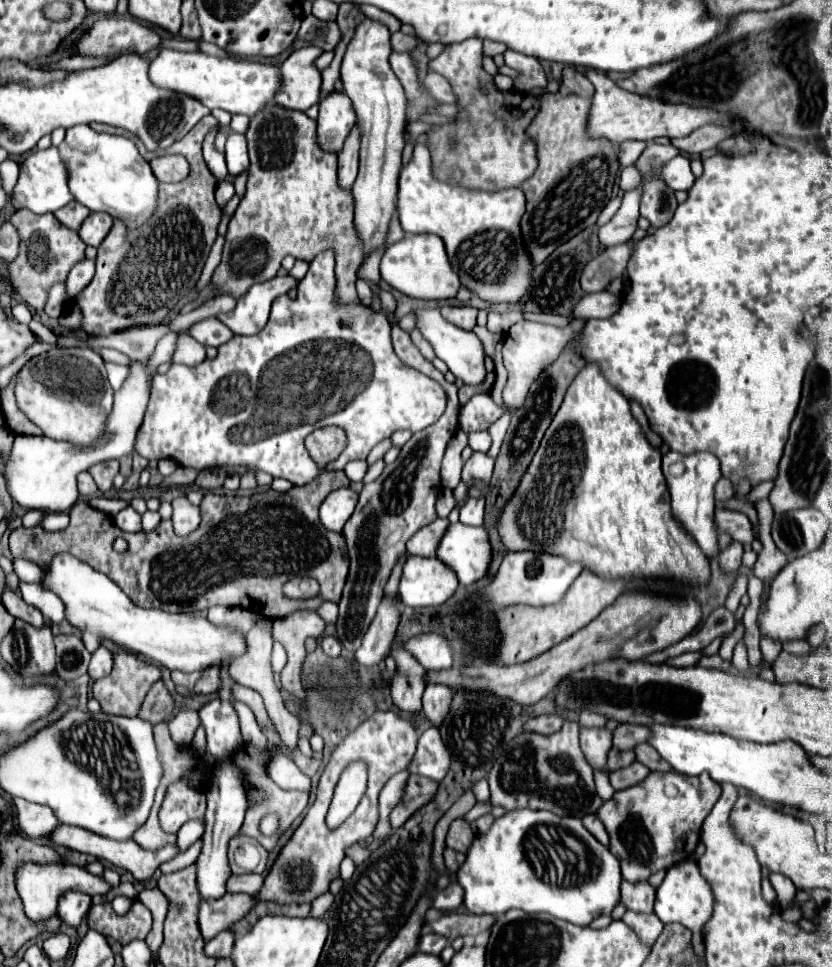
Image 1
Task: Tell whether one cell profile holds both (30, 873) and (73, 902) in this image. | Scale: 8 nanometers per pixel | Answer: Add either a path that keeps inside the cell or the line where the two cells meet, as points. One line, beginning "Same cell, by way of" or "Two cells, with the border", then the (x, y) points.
Two cells, with the border (58, 915), (59, 901), (60, 898), (63, 896), (63, 893), (69, 891), (78, 891), (84, 894), (89, 894), (92, 897)

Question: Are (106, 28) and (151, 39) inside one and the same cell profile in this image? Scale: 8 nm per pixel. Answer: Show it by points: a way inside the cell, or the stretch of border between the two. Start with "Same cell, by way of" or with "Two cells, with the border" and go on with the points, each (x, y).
Same cell, by way of (131, 27)

